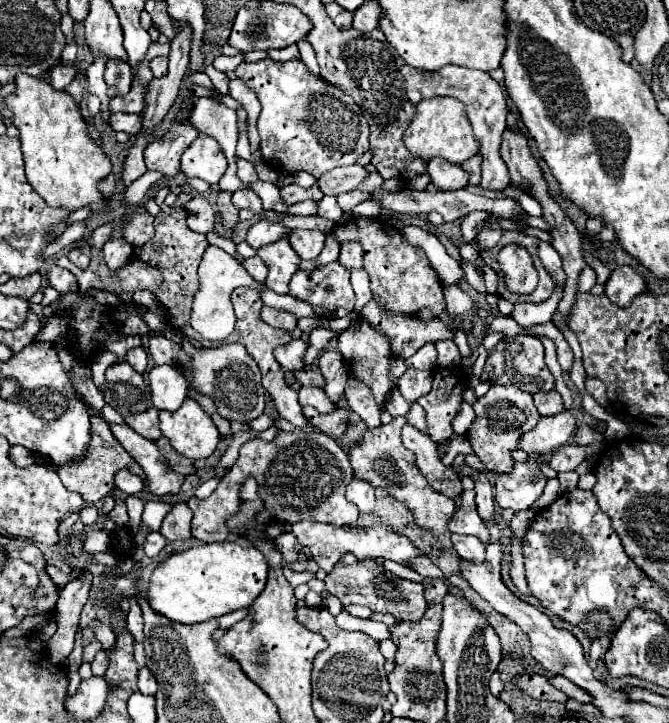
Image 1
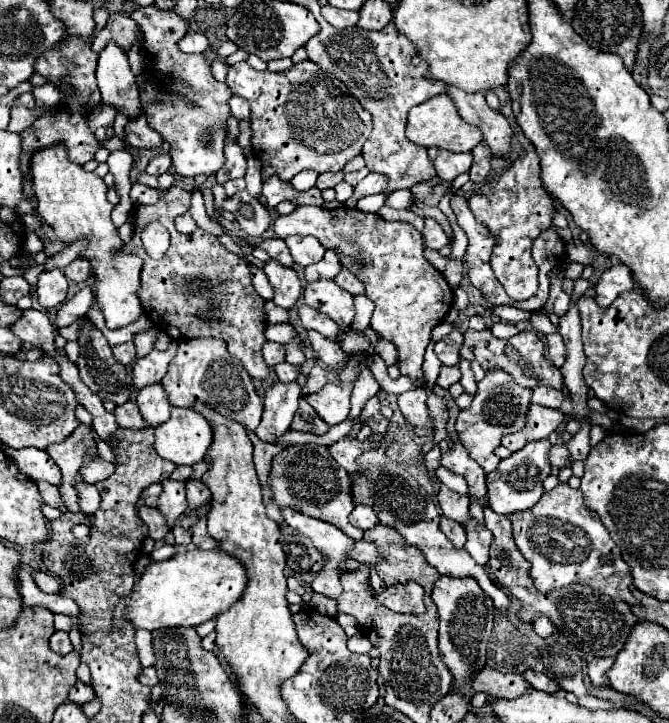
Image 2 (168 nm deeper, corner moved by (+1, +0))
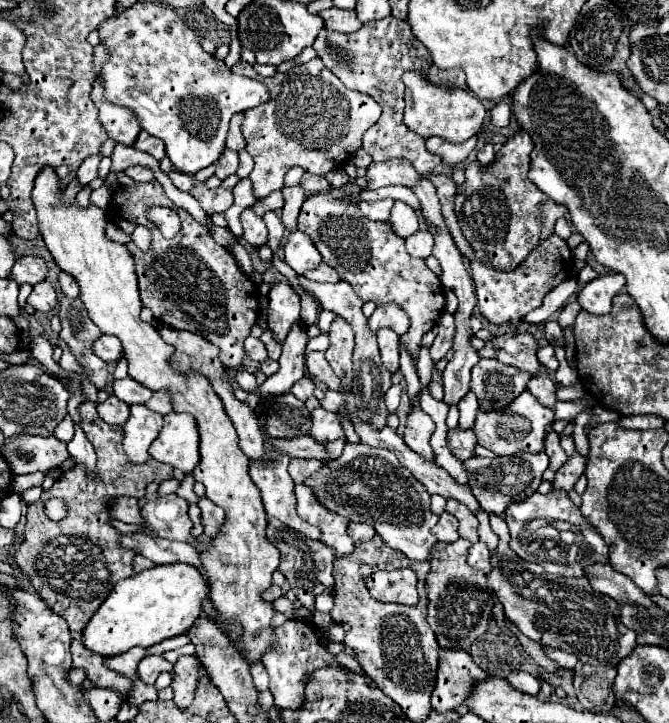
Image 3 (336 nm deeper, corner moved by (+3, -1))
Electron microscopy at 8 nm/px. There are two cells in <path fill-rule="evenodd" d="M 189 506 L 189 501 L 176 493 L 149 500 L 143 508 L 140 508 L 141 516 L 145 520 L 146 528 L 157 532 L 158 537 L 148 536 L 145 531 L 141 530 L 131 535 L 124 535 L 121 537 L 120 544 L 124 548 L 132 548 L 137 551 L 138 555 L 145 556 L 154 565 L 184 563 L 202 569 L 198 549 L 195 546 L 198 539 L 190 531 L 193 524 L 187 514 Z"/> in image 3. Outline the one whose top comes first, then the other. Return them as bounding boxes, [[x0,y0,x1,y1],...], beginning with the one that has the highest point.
[[140,493,198,545],[120,530,202,569]]

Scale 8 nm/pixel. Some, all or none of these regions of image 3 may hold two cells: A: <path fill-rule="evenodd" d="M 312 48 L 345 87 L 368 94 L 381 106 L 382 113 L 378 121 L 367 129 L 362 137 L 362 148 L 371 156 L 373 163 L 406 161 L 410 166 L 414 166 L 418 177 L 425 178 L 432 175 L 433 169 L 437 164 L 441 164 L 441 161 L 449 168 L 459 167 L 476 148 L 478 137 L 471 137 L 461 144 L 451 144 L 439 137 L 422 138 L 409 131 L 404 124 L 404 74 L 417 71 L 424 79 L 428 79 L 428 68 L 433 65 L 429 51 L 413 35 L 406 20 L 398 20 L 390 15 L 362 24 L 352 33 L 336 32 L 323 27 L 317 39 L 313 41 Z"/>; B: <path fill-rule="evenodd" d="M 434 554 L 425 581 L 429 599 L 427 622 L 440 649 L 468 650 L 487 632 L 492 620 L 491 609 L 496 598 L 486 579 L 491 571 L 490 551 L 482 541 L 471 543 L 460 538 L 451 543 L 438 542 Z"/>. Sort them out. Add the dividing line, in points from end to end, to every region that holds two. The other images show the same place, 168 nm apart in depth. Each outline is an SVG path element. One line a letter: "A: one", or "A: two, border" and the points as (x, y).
A: two, border (426, 139), (426, 148), (442, 160)
B: two, border (472, 543), (468, 547), (466, 561), (470, 565), (477, 567), (485, 575)

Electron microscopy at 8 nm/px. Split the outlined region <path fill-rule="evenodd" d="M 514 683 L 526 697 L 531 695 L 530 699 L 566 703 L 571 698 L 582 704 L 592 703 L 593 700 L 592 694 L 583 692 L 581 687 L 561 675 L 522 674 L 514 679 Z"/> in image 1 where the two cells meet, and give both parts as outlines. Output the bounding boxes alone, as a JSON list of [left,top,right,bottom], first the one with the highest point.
[[514,673,571,703],[549,675,593,704]]

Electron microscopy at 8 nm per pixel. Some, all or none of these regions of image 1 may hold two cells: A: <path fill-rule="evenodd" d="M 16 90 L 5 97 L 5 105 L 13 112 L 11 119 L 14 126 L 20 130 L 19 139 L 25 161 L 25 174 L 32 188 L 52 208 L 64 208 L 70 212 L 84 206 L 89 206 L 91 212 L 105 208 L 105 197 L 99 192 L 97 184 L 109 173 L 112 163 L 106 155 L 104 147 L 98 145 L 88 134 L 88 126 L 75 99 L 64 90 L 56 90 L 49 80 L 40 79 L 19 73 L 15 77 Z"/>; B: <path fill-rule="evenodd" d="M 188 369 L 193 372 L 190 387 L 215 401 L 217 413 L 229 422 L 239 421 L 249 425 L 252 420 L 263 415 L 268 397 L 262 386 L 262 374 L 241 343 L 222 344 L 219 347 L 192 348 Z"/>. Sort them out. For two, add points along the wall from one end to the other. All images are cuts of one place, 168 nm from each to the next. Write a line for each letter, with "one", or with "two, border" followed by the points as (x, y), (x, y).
A: one
B: one

